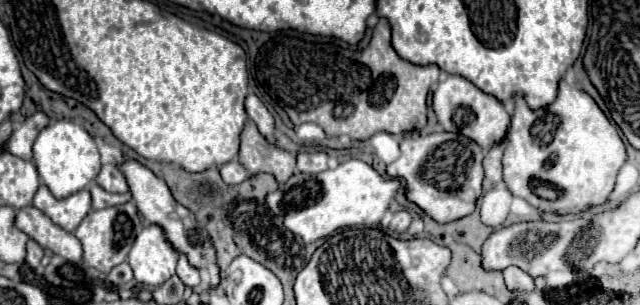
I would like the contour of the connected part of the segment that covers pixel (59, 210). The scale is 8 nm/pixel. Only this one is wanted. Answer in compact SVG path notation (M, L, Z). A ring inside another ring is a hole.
M41 184L33 198L33 206L37 210L41 210L45 216L49 216L53 220L53 224L61 226L67 232L73 232L79 226L79 222L83 220L83 216L89 212L91 196L89 196L89 190L79 190L67 198L57 200L49 192L49 188L45 184Z

